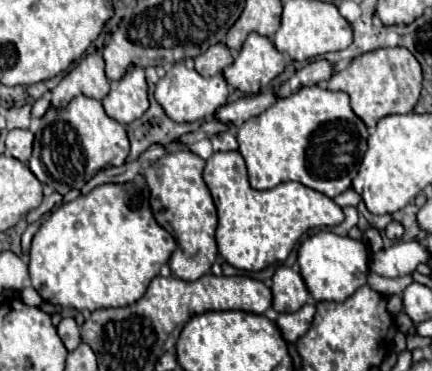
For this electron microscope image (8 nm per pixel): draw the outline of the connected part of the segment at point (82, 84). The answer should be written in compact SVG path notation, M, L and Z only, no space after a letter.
M91 53L87 55L75 69L71 69L61 83L51 91L53 99L51 105L53 107L67 107L67 103L71 99L75 99L75 95L87 95L93 99L103 99L103 95L107 95L107 91L111 91L111 83L105 75L105 63L101 53Z

